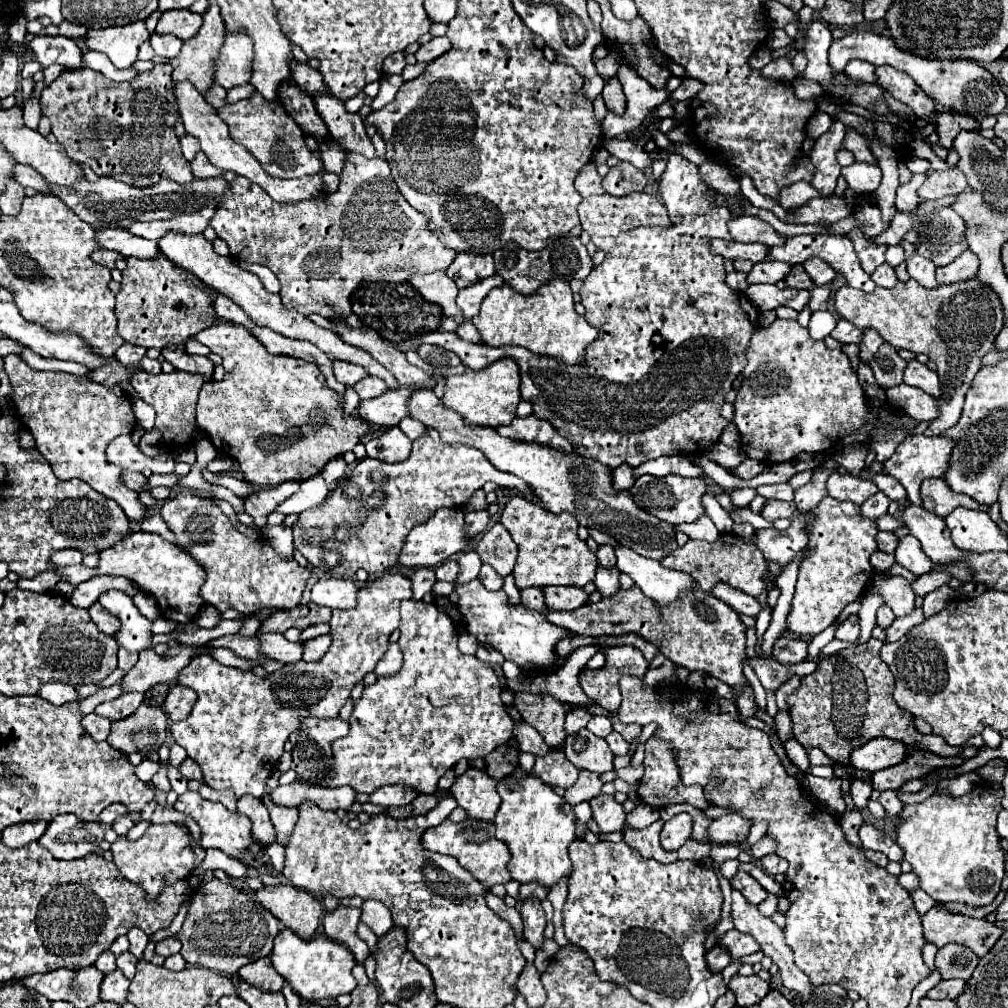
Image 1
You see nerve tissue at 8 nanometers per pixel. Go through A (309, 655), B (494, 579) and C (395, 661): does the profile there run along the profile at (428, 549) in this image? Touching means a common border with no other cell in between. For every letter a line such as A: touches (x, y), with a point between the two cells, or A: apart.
A: apart
B: apart
C: apart

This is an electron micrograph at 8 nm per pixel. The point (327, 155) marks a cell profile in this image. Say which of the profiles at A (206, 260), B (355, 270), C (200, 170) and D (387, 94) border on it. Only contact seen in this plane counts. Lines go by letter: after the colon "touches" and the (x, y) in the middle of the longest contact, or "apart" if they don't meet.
A: apart
B: touches (344, 164)
C: apart
D: apart

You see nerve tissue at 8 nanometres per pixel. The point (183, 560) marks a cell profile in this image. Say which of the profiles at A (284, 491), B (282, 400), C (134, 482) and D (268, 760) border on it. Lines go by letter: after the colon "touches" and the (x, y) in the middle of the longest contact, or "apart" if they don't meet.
A: apart
B: apart
C: apart
D: apart

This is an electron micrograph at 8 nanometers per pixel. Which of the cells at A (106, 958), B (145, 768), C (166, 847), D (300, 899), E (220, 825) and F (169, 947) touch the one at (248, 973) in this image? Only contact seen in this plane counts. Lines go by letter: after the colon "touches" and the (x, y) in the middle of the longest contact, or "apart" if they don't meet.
A: apart
B: apart
C: apart
D: apart
E: apart
F: apart

